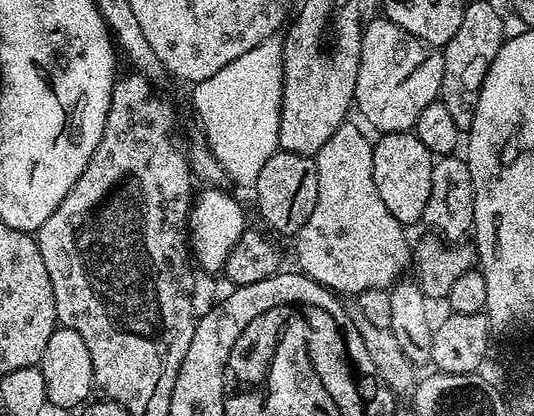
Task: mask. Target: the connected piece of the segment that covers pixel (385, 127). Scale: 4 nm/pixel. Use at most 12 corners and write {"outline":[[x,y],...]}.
{"outline":[[387,19],[360,34],[355,108],[381,134],[415,126],[443,52]]}

